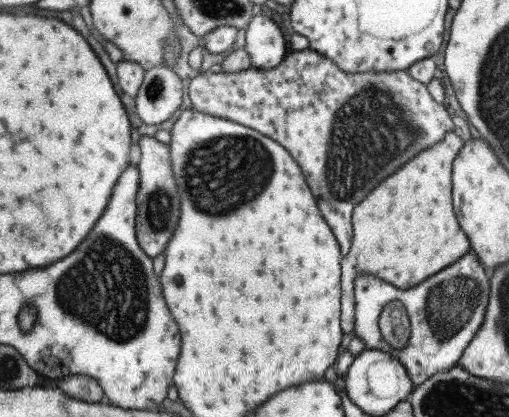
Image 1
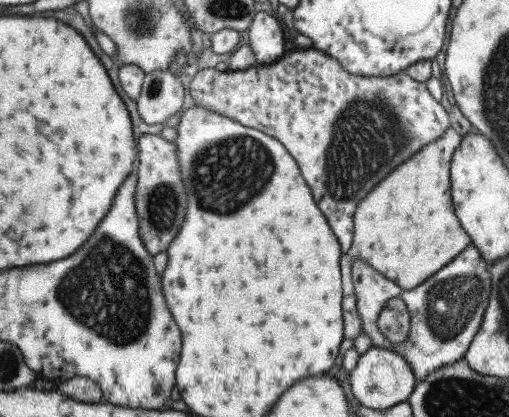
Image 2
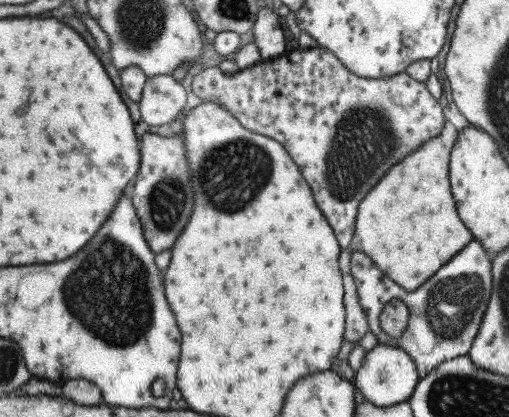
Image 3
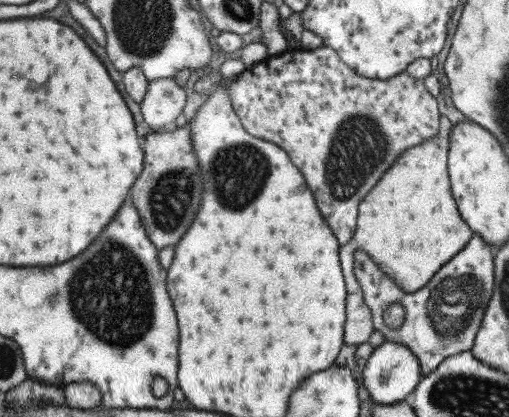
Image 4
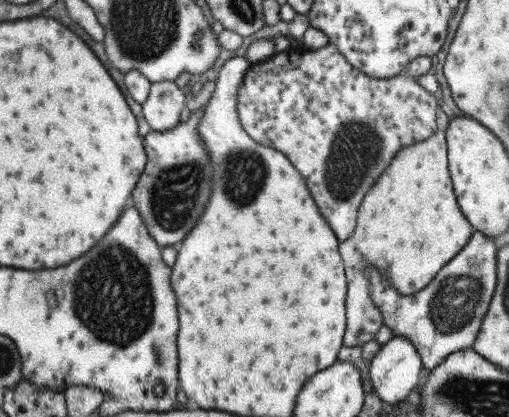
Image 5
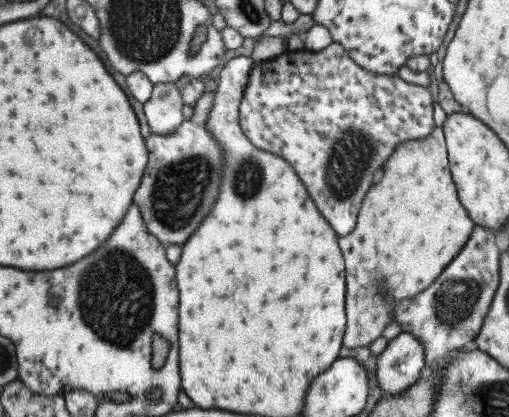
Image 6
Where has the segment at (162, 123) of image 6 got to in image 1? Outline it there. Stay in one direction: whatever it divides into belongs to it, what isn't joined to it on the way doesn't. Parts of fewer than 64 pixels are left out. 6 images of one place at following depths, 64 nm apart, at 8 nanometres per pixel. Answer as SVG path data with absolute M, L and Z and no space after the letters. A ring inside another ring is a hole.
M165 64L144 70L142 84L134 96L136 115L148 125L167 120L179 108L183 84Z

